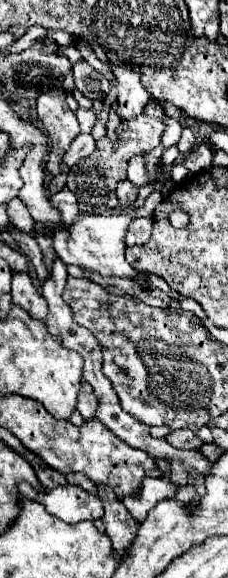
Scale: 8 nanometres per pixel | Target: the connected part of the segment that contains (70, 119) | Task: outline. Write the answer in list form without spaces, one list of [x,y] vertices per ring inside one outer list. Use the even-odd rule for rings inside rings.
[[[46,91],[38,97],[38,117],[44,123],[44,129],[50,137],[50,153],[46,167],[52,175],[58,175],[64,153],[68,151],[72,139],[80,133],[78,119],[74,111],[66,105],[64,91]]]

